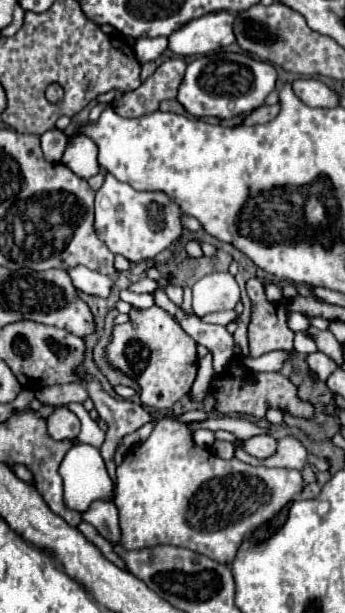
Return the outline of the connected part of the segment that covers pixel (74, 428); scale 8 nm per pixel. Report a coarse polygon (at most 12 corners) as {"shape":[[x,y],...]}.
{"shape":[[66,408],[48,420],[48,436],[54,440],[76,438],[80,420]]}

